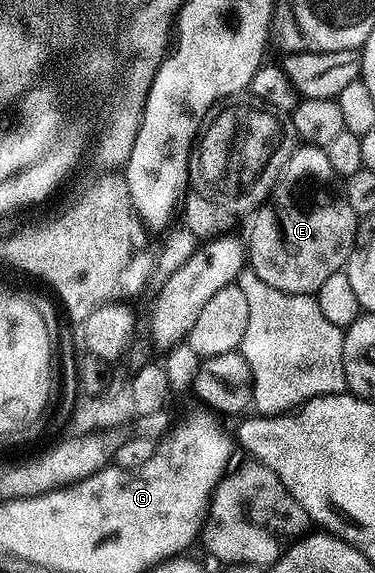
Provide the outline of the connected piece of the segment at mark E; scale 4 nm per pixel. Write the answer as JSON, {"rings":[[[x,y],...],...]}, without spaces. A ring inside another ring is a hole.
{"rings":[[[301,143],[293,147],[282,174],[272,185],[270,199],[256,209],[251,220],[252,229],[248,232],[248,240],[246,239],[246,260],[250,270],[258,278],[262,278],[266,286],[274,286],[274,290],[282,290],[286,294],[315,294],[322,282],[330,278],[330,274],[341,271],[347,265],[352,247],[356,245],[358,218],[354,210],[350,210],[341,177],[336,175],[334,166],[330,166],[327,151],[315,144]]]}

